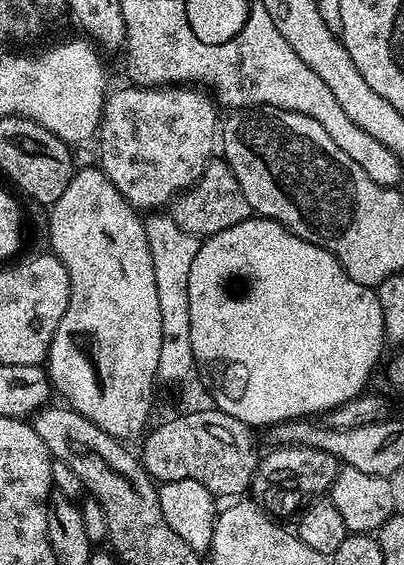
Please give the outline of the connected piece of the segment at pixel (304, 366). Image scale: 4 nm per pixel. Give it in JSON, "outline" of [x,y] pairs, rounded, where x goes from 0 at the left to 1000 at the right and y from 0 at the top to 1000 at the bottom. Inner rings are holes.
{"outline":[[[621,381],[601,395],[582,395],[582,402],[562,402],[500,425],[493,451],[483,451],[473,465],[463,529],[473,529],[473,621],[485,651],[517,680],[517,696],[527,701],[525,715],[562,735],[582,735],[582,742],[621,756],[673,756],[693,745],[765,742],[780,735],[772,731],[804,735],[817,724],[901,697],[908,688],[903,680],[923,660],[923,644],[943,628],[943,611],[955,609],[948,550],[938,543],[931,517],[916,506],[879,501],[879,494],[869,494],[859,480],[849,480],[819,444],[809,444],[797,434],[760,430],[760,423],[740,423],[740,416],[715,411],[686,391],[658,384]]]}

